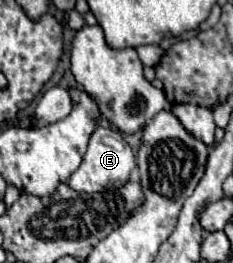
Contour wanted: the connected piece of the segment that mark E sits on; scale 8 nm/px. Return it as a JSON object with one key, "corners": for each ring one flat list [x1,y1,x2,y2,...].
{"corners":[[97,126,89,138,89,146,87,146,87,152,81,160,81,166,69,176,67,184,73,190,83,192,83,194,93,194,93,192,101,192,101,190,115,190,115,188,121,188,129,180,133,170,135,170,135,154,129,148,129,144,123,140,123,136,113,128]]}

